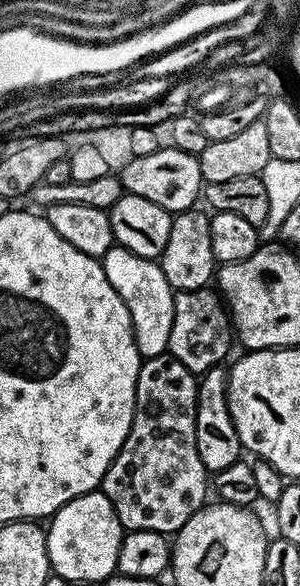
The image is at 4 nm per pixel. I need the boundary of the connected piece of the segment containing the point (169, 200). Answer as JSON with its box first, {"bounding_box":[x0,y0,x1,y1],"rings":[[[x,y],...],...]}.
{"bounding_box":[119,144,203,212],"rings":[[[165,144],[150,155],[130,157],[127,162],[119,170],[124,193],[143,196],[143,200],[151,200],[151,204],[159,204],[159,208],[170,212],[192,210],[198,205],[203,183],[197,155],[181,151],[172,144]]]}

